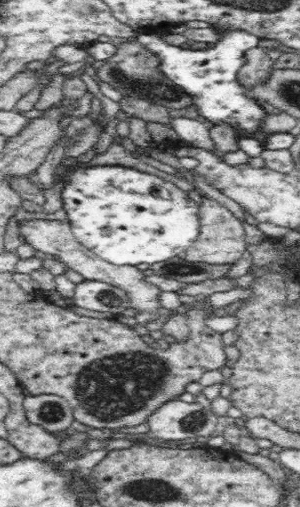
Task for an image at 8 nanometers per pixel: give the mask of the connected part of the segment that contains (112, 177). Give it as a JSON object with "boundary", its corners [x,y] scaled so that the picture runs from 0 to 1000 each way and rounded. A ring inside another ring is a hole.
{"boundary":[[[330,325],[297,333],[257,333],[223,369],[210,373],[210,412],[230,428],[230,442],[260,479],[283,483],[337,511],[383,523],[490,527],[603,505],[663,467],[663,412],[623,385],[597,385],[583,363],[557,361],[517,345],[470,341],[417,329]]]}

